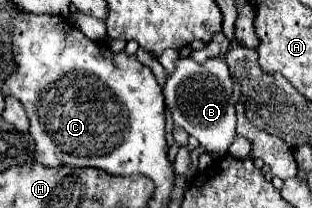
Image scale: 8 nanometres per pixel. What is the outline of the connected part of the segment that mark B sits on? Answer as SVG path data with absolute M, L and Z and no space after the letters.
M178 58L174 72L164 84L164 102L174 124L198 138L200 146L212 158L224 156L236 138L236 108L232 90L234 82L222 58L208 58L202 64L194 62L192 58Z

